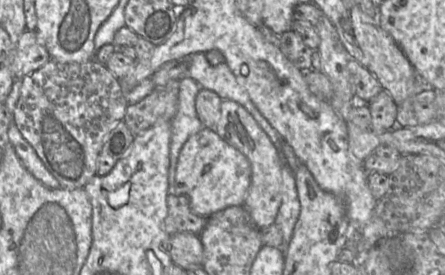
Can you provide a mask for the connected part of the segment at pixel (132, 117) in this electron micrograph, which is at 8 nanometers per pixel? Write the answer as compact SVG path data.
M172 80L136 104L128 104L124 121L134 136L157 122L170 122L178 107L180 80Z

